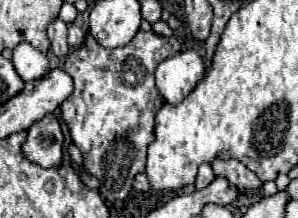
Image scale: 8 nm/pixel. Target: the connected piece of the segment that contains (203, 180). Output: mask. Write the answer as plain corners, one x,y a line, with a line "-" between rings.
200,164
200,168
198,168
198,176
196,176
196,182
194,182
196,188
200,190
200,188
208,186
212,180
214,180
214,172
212,172
210,164

